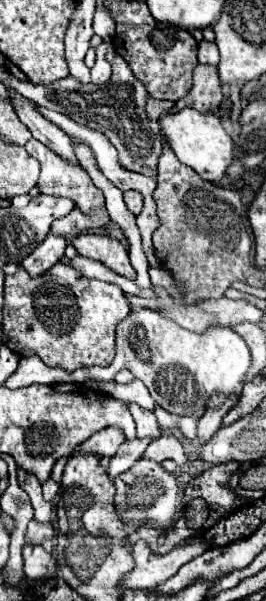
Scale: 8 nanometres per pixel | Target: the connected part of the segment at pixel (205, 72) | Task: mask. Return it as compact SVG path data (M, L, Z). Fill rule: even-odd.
M196 66L194 68L194 84L192 84L192 90L184 96L184 98L180 98L176 104L174 104L174 108L172 110L168 110L166 114L170 114L170 112L178 112L178 110L182 110L182 108L186 108L186 106L192 106L194 110L198 110L198 112L210 112L210 110L214 110L218 104L220 104L220 100L222 100L222 84L220 84L220 80L218 80L218 70L214 68L214 66Z

